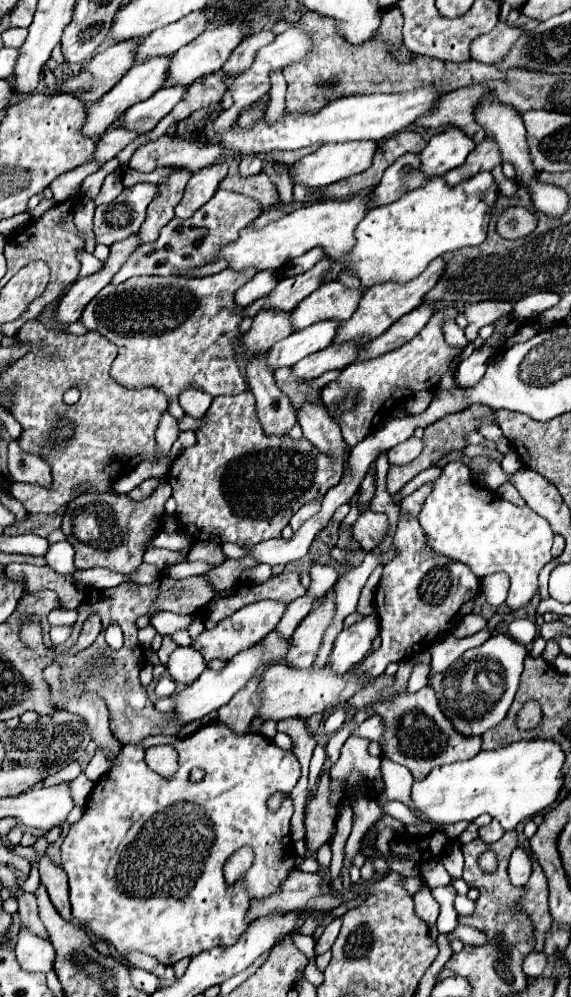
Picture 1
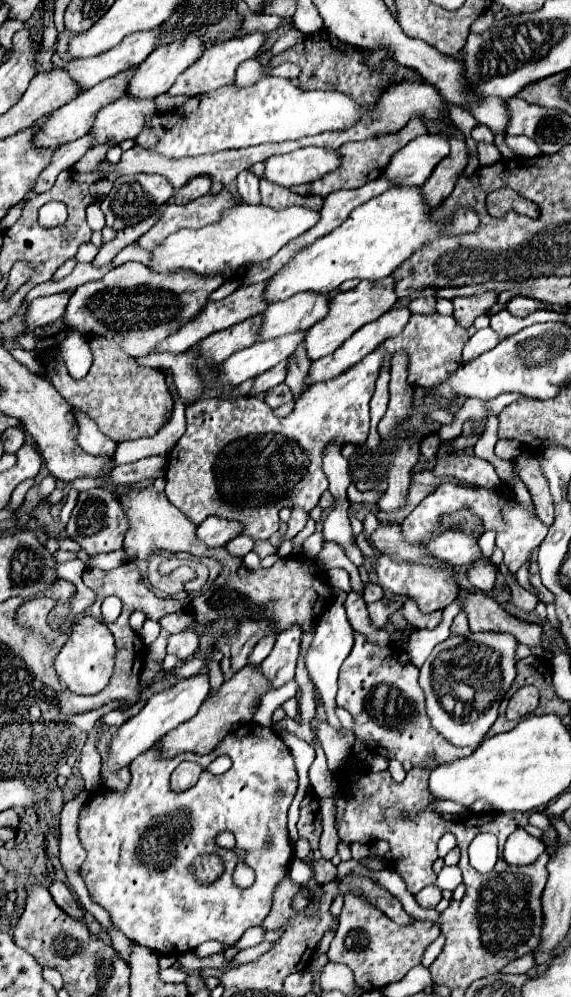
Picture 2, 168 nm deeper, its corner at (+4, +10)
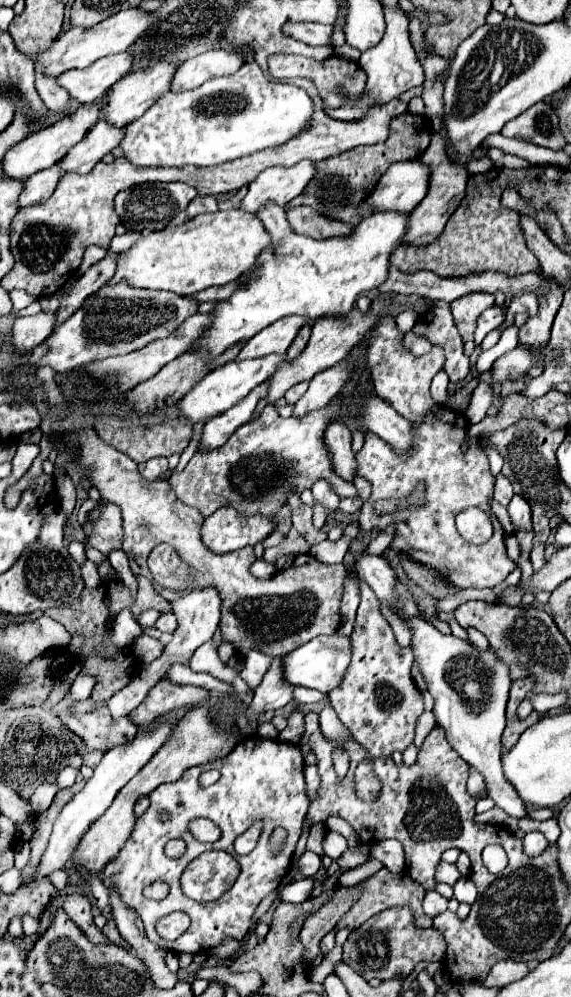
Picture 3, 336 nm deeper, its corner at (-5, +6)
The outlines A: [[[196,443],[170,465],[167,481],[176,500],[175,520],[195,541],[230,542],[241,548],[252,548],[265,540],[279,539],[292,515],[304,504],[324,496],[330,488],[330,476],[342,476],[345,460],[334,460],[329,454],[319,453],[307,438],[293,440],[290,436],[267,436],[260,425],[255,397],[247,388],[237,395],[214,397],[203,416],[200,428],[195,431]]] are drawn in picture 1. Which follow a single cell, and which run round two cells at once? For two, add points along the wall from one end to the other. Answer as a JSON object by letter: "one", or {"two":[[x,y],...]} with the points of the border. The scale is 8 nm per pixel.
{"A":"one"}

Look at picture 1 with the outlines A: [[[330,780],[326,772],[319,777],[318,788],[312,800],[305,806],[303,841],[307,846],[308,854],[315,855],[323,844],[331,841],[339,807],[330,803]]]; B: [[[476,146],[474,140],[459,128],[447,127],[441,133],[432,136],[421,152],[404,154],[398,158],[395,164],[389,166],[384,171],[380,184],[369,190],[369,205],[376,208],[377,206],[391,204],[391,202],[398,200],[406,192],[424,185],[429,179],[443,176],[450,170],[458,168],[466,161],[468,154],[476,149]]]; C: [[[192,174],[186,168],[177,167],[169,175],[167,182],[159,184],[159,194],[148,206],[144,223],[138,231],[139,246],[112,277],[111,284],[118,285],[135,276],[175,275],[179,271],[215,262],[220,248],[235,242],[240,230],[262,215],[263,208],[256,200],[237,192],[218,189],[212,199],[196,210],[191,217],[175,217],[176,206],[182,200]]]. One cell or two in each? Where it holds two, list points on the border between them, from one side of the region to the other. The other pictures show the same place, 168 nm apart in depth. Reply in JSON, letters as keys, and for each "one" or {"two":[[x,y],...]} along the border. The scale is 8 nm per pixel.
{"A":"one","B":{"two":[[419,153],[419,169],[429,178]]},"C":{"two":[[174,217],[159,230],[158,237],[155,240],[139,245]]}}

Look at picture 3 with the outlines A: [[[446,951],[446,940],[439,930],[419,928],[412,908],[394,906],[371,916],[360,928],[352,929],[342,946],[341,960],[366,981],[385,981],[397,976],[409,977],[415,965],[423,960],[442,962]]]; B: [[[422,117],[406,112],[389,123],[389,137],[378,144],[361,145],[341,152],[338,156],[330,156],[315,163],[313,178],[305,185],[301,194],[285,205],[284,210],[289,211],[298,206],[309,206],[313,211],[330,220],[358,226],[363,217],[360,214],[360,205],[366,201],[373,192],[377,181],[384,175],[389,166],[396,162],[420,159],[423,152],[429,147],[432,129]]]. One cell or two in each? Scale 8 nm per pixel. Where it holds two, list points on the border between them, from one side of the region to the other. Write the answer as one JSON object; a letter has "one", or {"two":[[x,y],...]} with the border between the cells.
{"A":"one","B":"one"}

